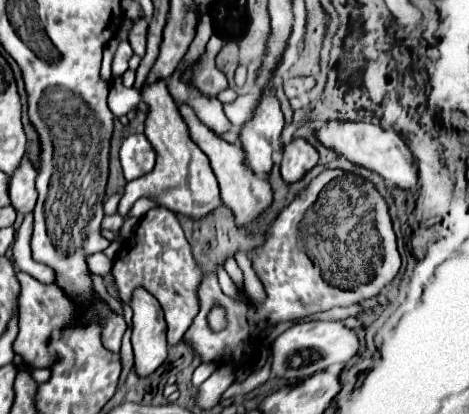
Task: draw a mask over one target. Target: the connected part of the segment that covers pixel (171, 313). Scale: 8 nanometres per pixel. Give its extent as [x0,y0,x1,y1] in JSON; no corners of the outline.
[112,206,200,344]

